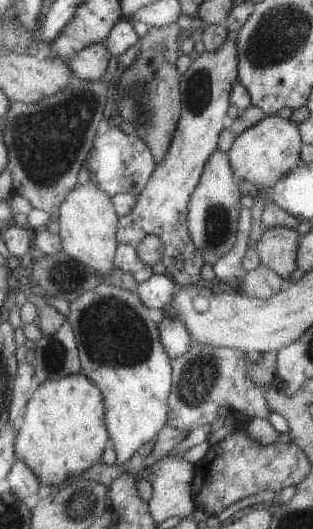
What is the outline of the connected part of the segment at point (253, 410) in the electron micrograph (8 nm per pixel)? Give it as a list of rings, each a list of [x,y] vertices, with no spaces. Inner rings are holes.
[[[192,343],[190,349],[172,361],[172,387],[168,393],[168,425],[174,429],[196,429],[216,419],[220,405],[230,405],[232,413],[244,413],[250,419],[266,419],[270,415],[266,393],[260,385],[244,379],[244,353],[236,349],[214,349]]]

